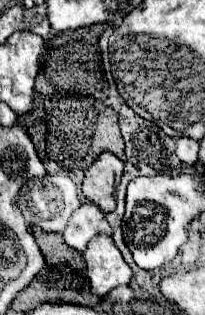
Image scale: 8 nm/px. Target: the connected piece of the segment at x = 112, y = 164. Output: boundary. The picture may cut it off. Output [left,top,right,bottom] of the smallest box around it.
[83,153,123,211]

